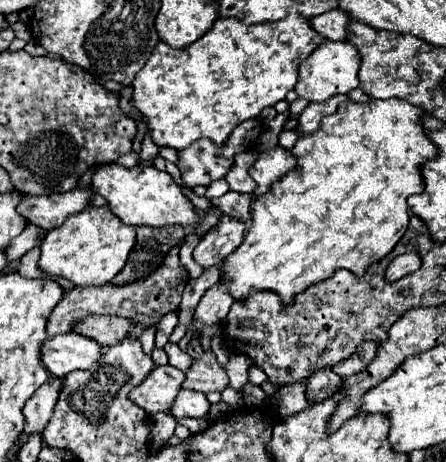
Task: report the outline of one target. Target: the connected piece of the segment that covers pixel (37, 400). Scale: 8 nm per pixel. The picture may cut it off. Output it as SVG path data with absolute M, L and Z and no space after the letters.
M48 379L26 403L24 407L24 415L26 415L26 429L22 433L20 445L28 439L28 435L36 433L36 431L44 431L48 419L52 417L58 393L62 387L62 379Z

